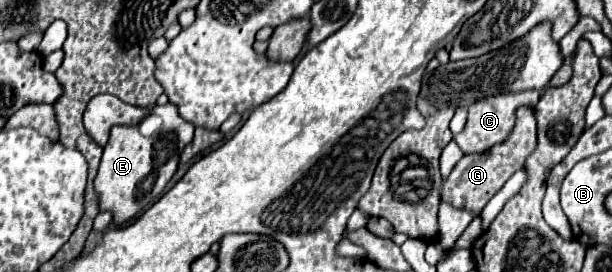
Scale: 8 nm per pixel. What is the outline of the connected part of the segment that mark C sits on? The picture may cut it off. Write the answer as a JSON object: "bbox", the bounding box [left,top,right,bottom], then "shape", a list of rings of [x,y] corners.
{"bbox":[454,89,540,153],"shape":[[[532,89],[532,91],[524,91],[524,93],[498,93],[498,97],[484,97],[484,101],[476,101],[476,105],[468,107],[468,121],[466,121],[464,129],[454,137],[454,141],[460,145],[460,149],[464,153],[482,153],[482,151],[490,149],[492,145],[502,143],[514,127],[516,109],[522,105],[536,107],[538,95],[540,93]]]}

